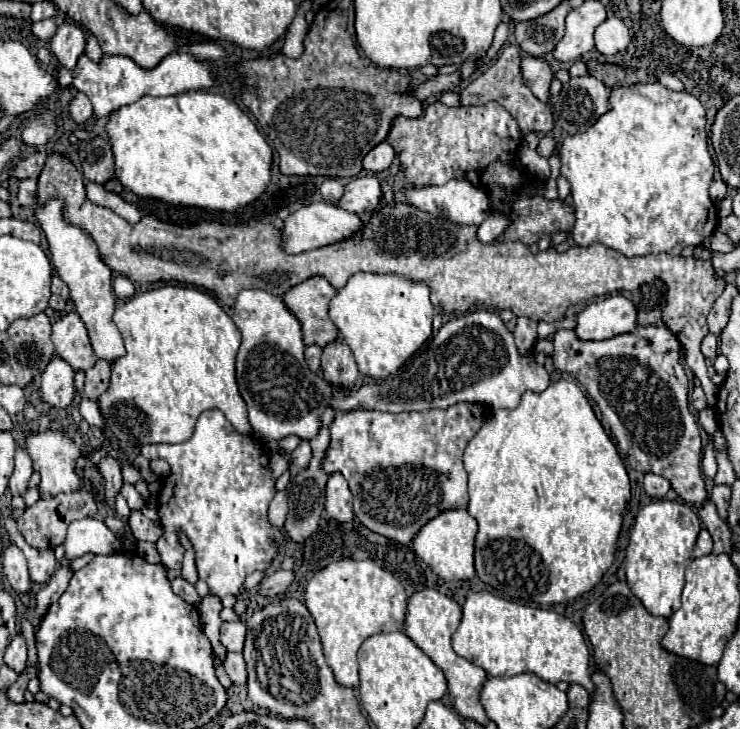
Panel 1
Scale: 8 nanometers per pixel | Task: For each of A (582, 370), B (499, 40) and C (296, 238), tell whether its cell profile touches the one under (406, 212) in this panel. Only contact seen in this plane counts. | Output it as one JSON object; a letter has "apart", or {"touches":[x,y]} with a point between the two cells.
{"A":{"touches":[673,333]},"B":"apart","C":{"touches":[318,247]}}

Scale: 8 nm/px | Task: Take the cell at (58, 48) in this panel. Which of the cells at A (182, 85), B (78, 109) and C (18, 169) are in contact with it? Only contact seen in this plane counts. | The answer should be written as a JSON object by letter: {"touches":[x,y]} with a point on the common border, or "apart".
{"A":{"touches":[76,64]},"B":"apart","C":"apart"}

